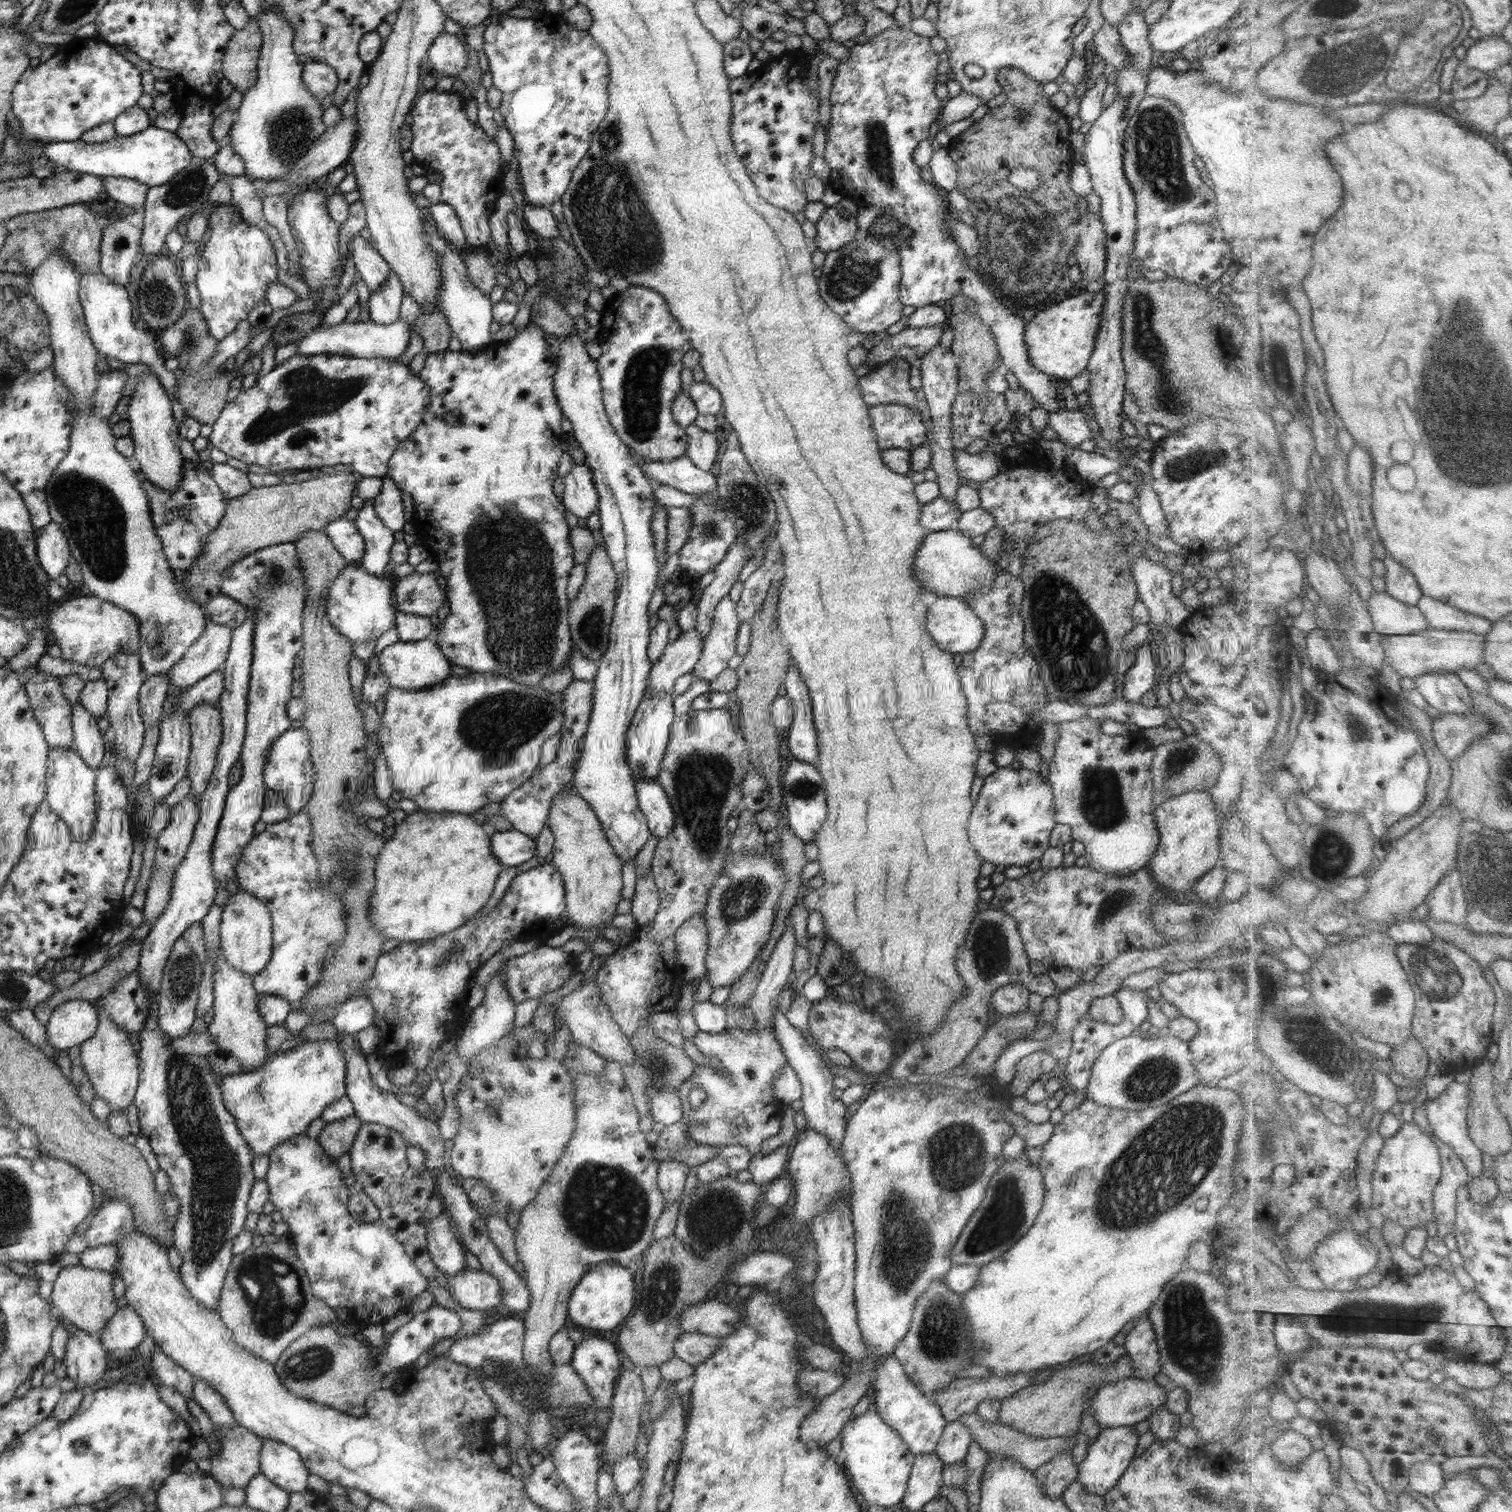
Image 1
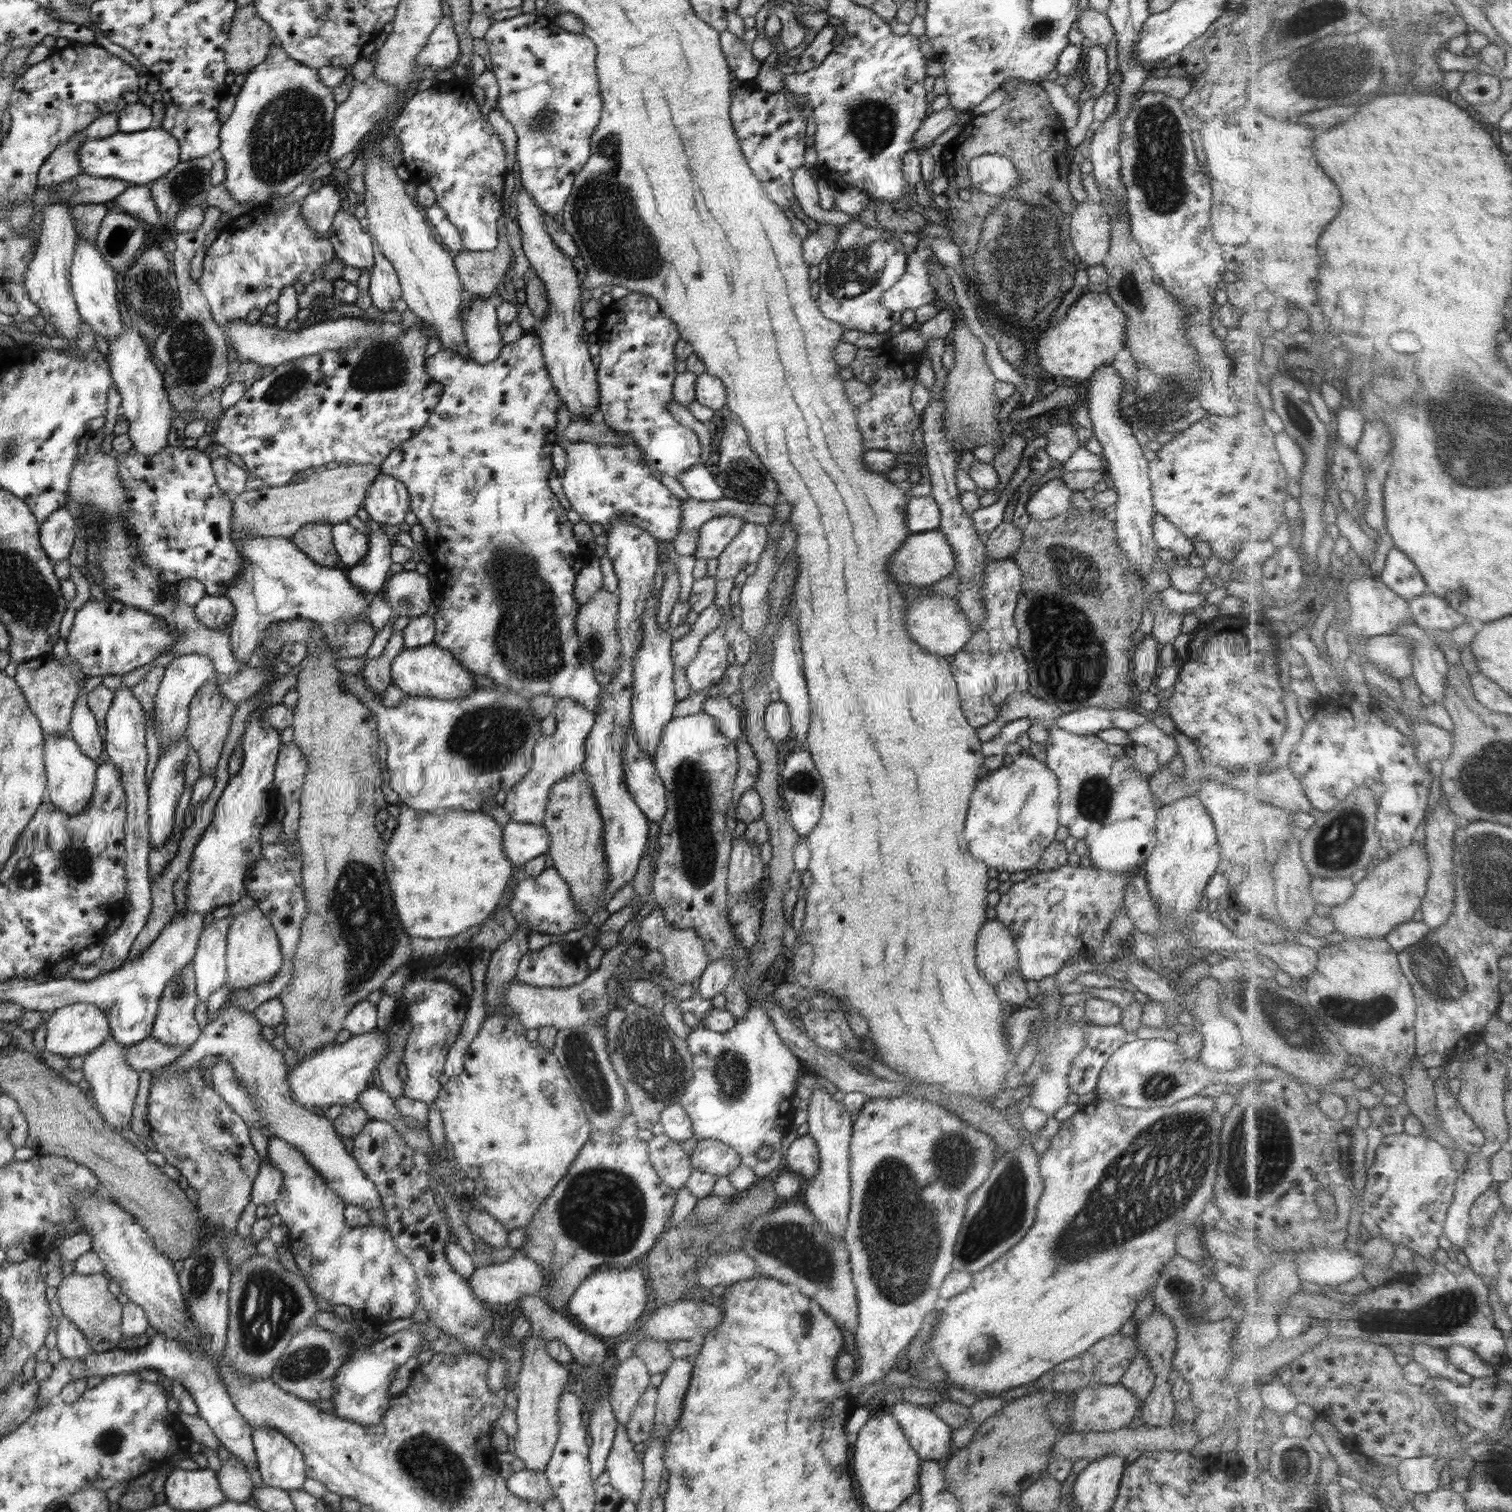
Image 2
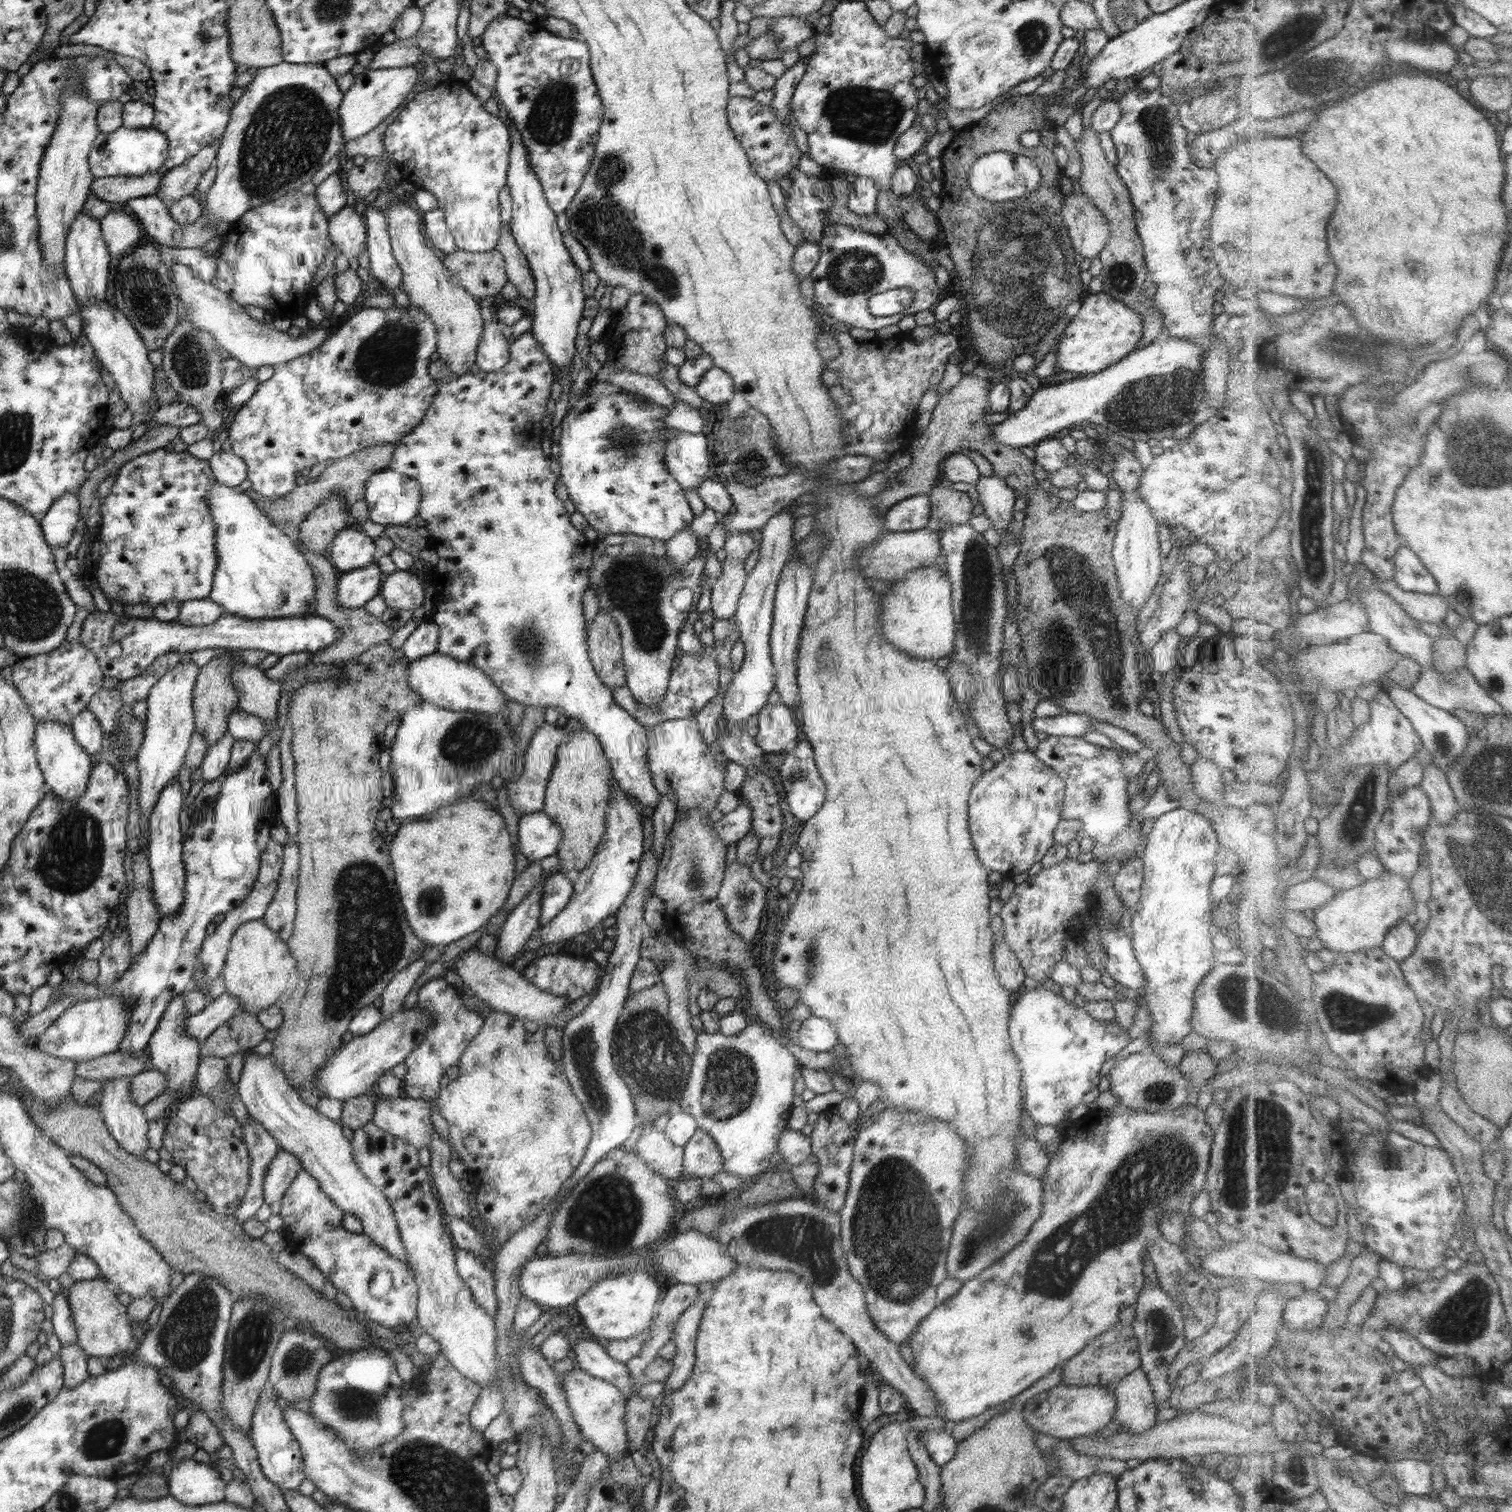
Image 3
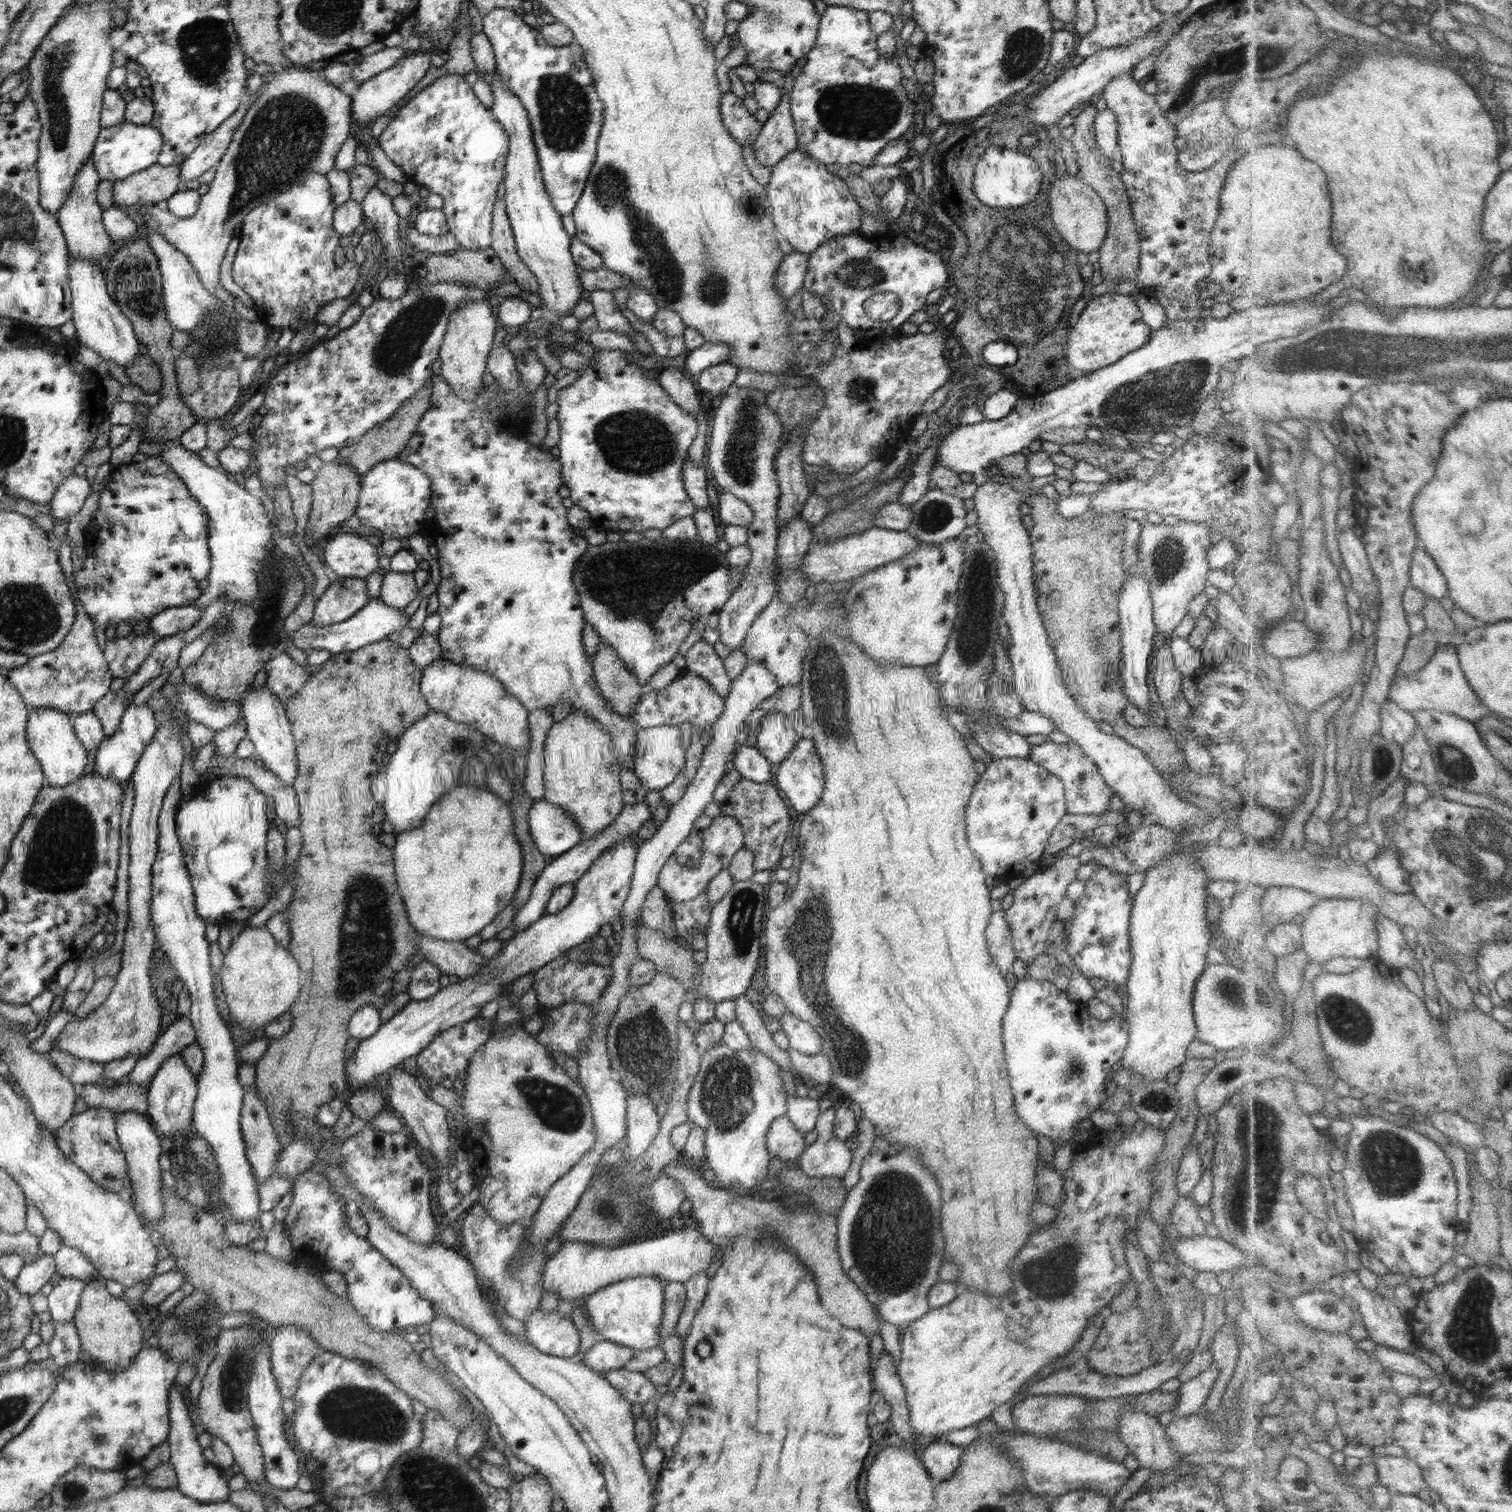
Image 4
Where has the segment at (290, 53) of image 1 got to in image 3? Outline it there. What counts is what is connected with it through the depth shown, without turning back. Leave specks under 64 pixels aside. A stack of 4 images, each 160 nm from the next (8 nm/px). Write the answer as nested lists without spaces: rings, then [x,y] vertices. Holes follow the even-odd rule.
[[[284,60],[280,64],[260,68],[236,102],[231,122],[218,141],[216,179],[207,193],[200,219],[194,224],[179,225],[166,204],[155,195],[132,198],[125,204],[134,212],[134,218],[145,228],[146,234],[159,244],[171,248],[201,248],[207,242],[220,237],[216,226],[222,220],[232,225],[252,208],[300,189],[306,182],[311,182],[310,178],[340,152],[344,137],[339,135],[339,107],[343,96],[344,92],[339,89],[335,77],[323,65],[290,64]]]

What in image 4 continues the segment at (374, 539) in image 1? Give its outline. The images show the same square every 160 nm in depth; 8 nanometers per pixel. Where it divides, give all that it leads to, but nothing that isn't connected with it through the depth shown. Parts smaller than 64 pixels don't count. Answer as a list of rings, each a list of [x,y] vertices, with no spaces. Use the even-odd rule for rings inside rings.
[[[338,577],[319,598],[316,599],[313,625],[324,626],[344,622],[352,618],[371,599],[366,579],[360,577]]]

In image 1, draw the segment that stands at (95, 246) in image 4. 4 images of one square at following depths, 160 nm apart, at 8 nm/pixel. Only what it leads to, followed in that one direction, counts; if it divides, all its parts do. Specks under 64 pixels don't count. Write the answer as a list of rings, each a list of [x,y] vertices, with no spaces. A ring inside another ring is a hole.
[[[85,272],[79,277],[79,300],[82,302],[83,312],[86,314],[87,327],[90,329],[90,337],[95,347],[104,358],[120,360],[126,364],[147,364],[154,371],[171,399],[174,400],[176,420],[184,419],[185,410],[176,398],[177,378],[166,367],[166,358],[158,354],[156,350],[156,338],[150,336],[150,330],[144,332],[138,326],[134,326],[132,320],[132,302],[124,285],[110,281],[110,277],[102,272]]]

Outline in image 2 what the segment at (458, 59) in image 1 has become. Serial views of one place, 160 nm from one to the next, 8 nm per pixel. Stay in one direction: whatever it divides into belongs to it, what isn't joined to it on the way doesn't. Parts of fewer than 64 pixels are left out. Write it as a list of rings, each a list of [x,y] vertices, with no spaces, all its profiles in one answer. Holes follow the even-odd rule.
[[[443,14],[434,34],[428,39],[427,46],[420,51],[415,63],[417,66],[430,66],[437,71],[444,70],[454,66],[460,52],[459,38],[451,15]]]

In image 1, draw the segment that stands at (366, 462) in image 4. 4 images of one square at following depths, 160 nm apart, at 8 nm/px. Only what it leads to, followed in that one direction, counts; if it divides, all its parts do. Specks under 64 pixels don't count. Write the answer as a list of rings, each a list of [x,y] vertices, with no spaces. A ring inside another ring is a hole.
[[[358,473],[316,474],[302,482],[283,480],[277,485],[252,487],[246,495],[229,499],[220,524],[208,535],[206,550],[195,560],[195,567],[180,579],[191,597],[204,608],[205,602],[221,594],[226,570],[246,555],[282,543],[294,543],[306,531],[322,531],[328,523],[346,515]]]

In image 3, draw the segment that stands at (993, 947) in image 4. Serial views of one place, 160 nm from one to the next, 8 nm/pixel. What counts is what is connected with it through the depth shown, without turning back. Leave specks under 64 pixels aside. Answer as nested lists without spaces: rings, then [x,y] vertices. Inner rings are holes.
[[[992,916],[989,923],[995,938],[992,954],[999,983],[1011,992],[1020,992],[1024,988],[1022,982],[1025,978],[1025,972],[1020,961],[1004,940],[1002,919],[1000,916]]]

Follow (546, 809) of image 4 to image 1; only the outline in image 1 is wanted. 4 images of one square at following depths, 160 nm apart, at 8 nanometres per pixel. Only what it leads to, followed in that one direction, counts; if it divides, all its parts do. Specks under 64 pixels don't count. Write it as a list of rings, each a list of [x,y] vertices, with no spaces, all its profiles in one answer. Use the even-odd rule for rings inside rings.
[[[514,828],[506,832],[496,831],[489,837],[492,854],[505,869],[518,867],[537,851],[535,839]]]

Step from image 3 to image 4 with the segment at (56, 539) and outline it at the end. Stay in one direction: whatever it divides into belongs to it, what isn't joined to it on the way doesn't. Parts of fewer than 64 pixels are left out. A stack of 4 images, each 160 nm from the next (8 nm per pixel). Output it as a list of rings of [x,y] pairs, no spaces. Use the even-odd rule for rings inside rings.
[[[75,474],[64,480],[50,502],[55,522],[59,524],[62,520],[69,520],[70,516],[76,516],[90,493],[92,487],[85,476]]]

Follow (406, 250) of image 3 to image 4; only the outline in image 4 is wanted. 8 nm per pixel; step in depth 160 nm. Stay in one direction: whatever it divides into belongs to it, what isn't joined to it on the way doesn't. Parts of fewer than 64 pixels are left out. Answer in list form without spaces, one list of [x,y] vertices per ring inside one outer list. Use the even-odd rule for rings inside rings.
[[[468,300],[449,316],[448,324],[439,348],[441,362],[440,374],[452,387],[452,390],[463,399],[473,399],[484,386],[482,377],[487,371],[486,359],[493,347],[496,332],[494,312],[485,300]]]

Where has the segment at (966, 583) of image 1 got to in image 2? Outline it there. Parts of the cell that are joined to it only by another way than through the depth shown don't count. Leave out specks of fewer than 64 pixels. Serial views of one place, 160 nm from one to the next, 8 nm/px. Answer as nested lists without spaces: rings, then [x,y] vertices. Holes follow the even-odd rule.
[[[936,529],[911,535],[903,541],[901,547],[890,557],[889,571],[900,584],[914,584],[914,586],[934,586],[936,582],[955,572],[957,560],[953,546],[946,535]]]

